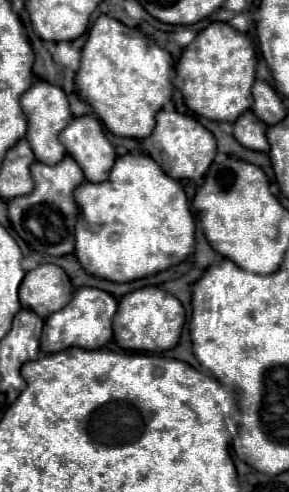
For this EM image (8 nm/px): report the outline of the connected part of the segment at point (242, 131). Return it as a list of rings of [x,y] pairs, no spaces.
[[[248,110],[234,122],[234,138],[248,150],[256,152],[268,152],[270,144],[266,138],[268,126],[262,120],[256,120],[256,116]]]

